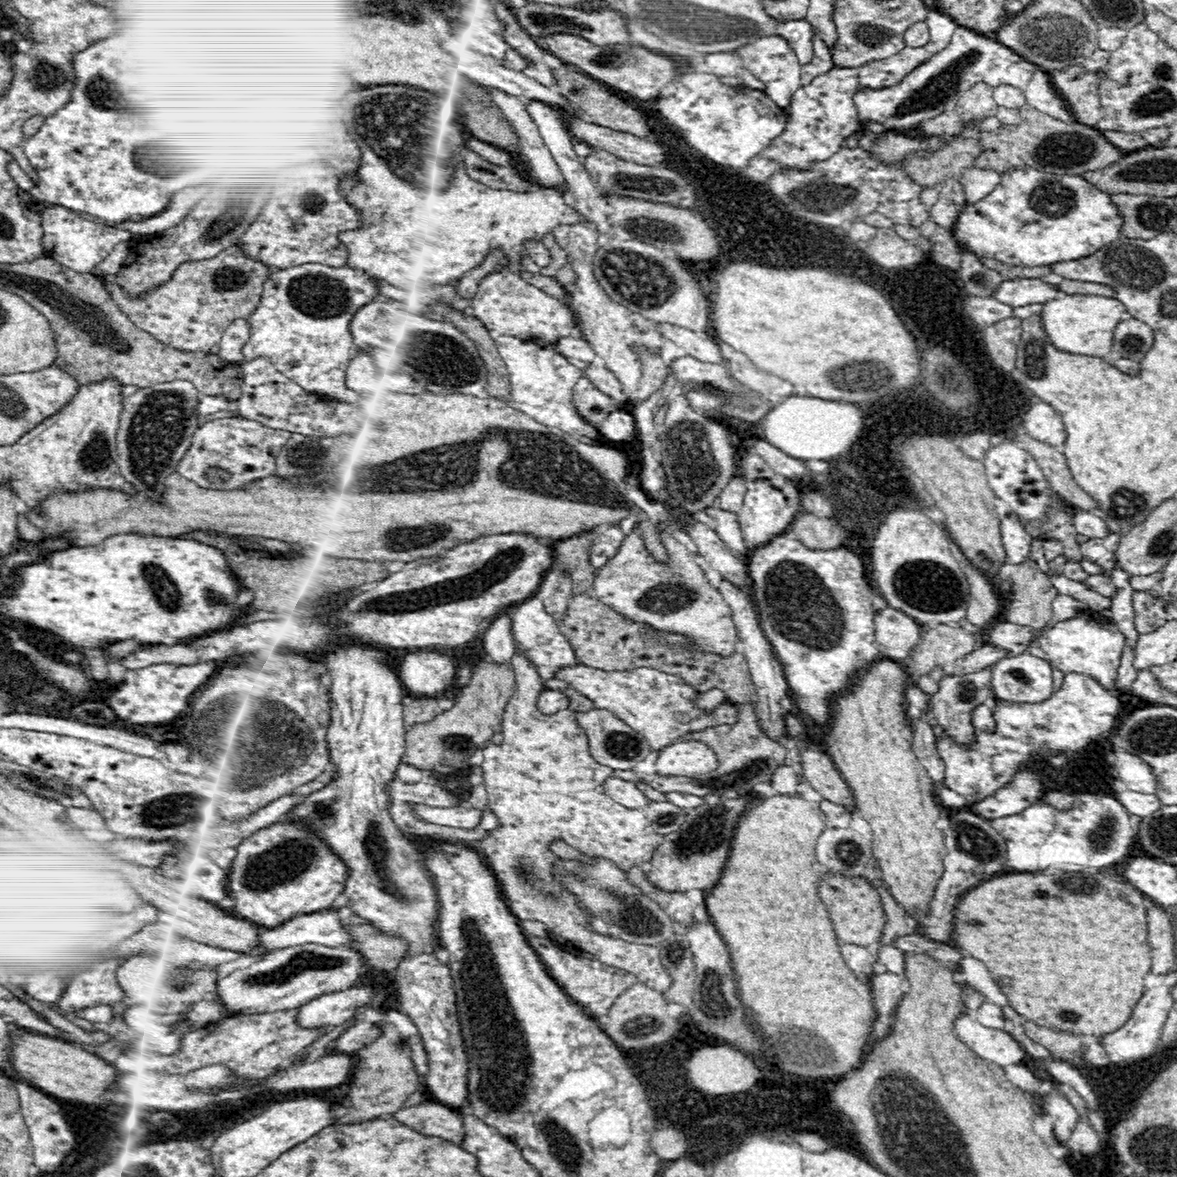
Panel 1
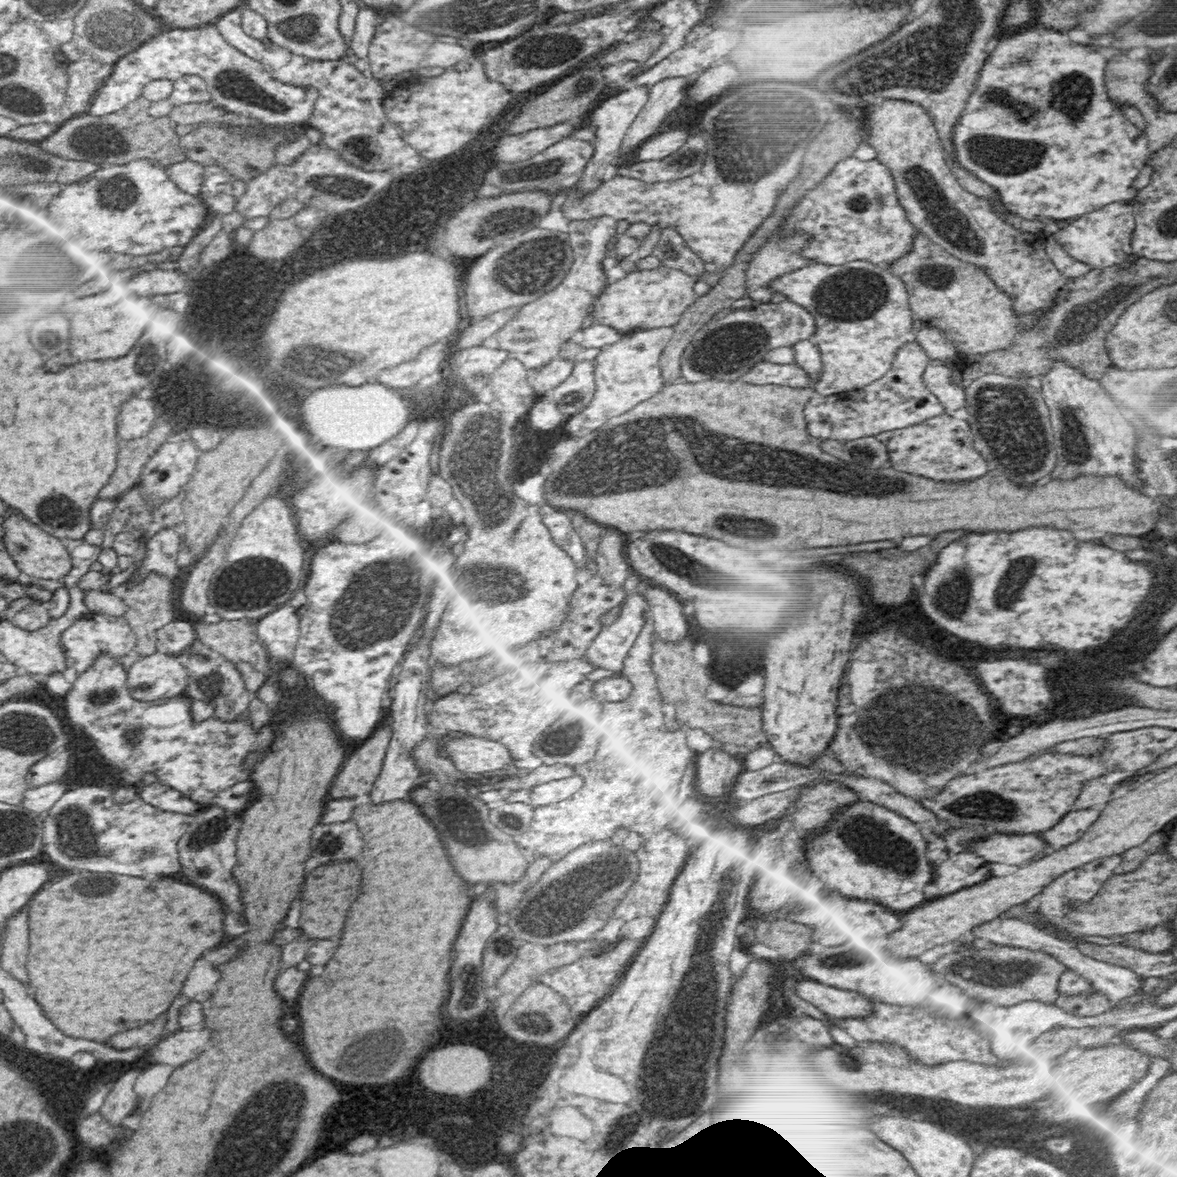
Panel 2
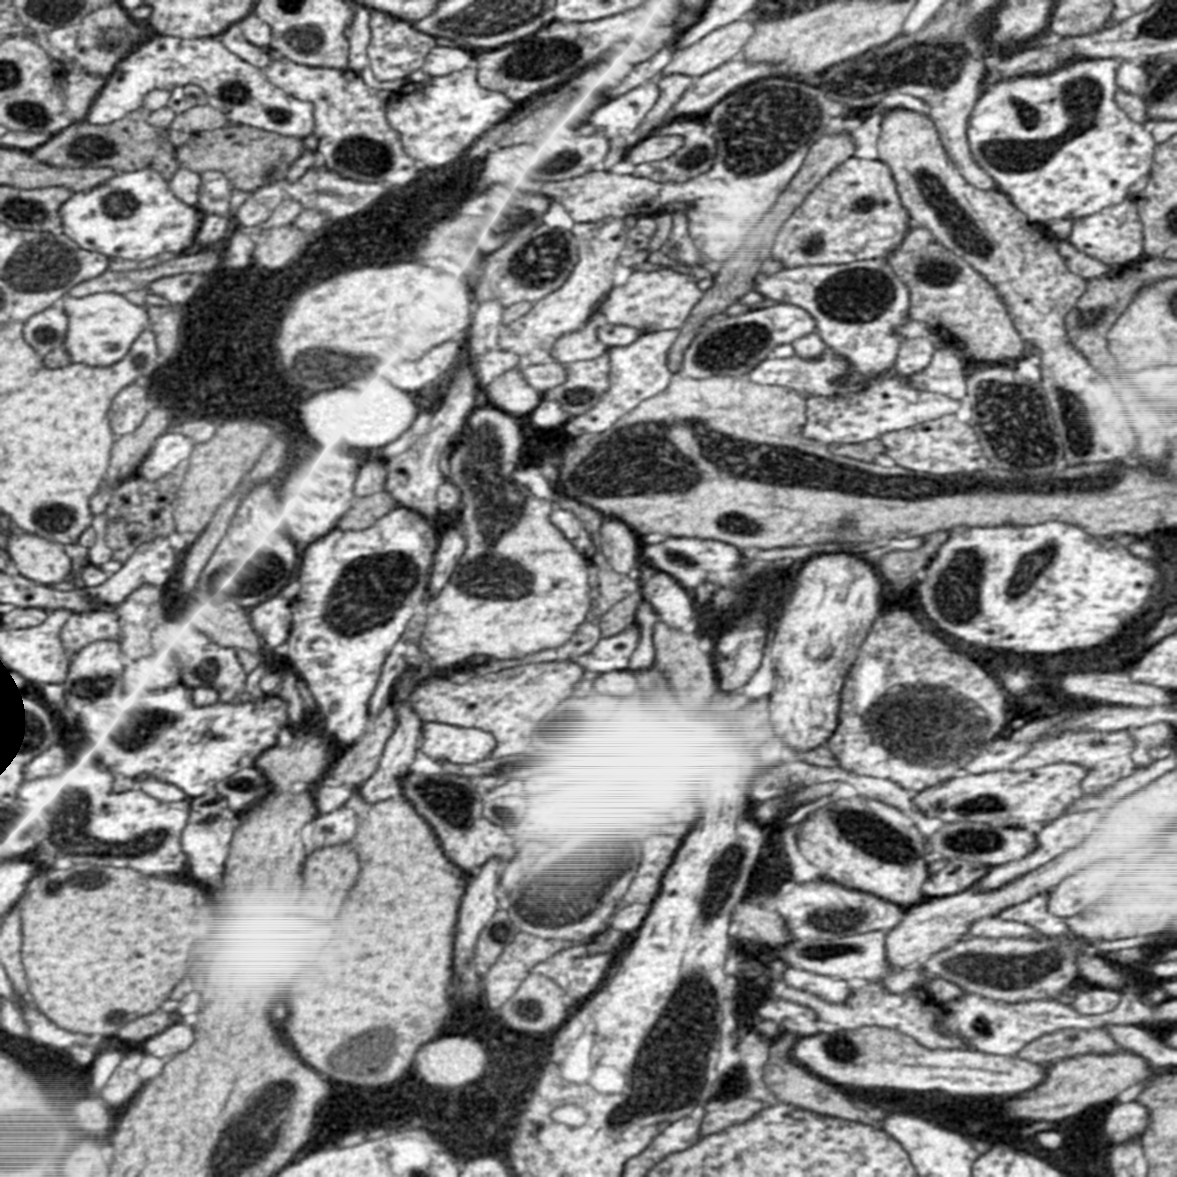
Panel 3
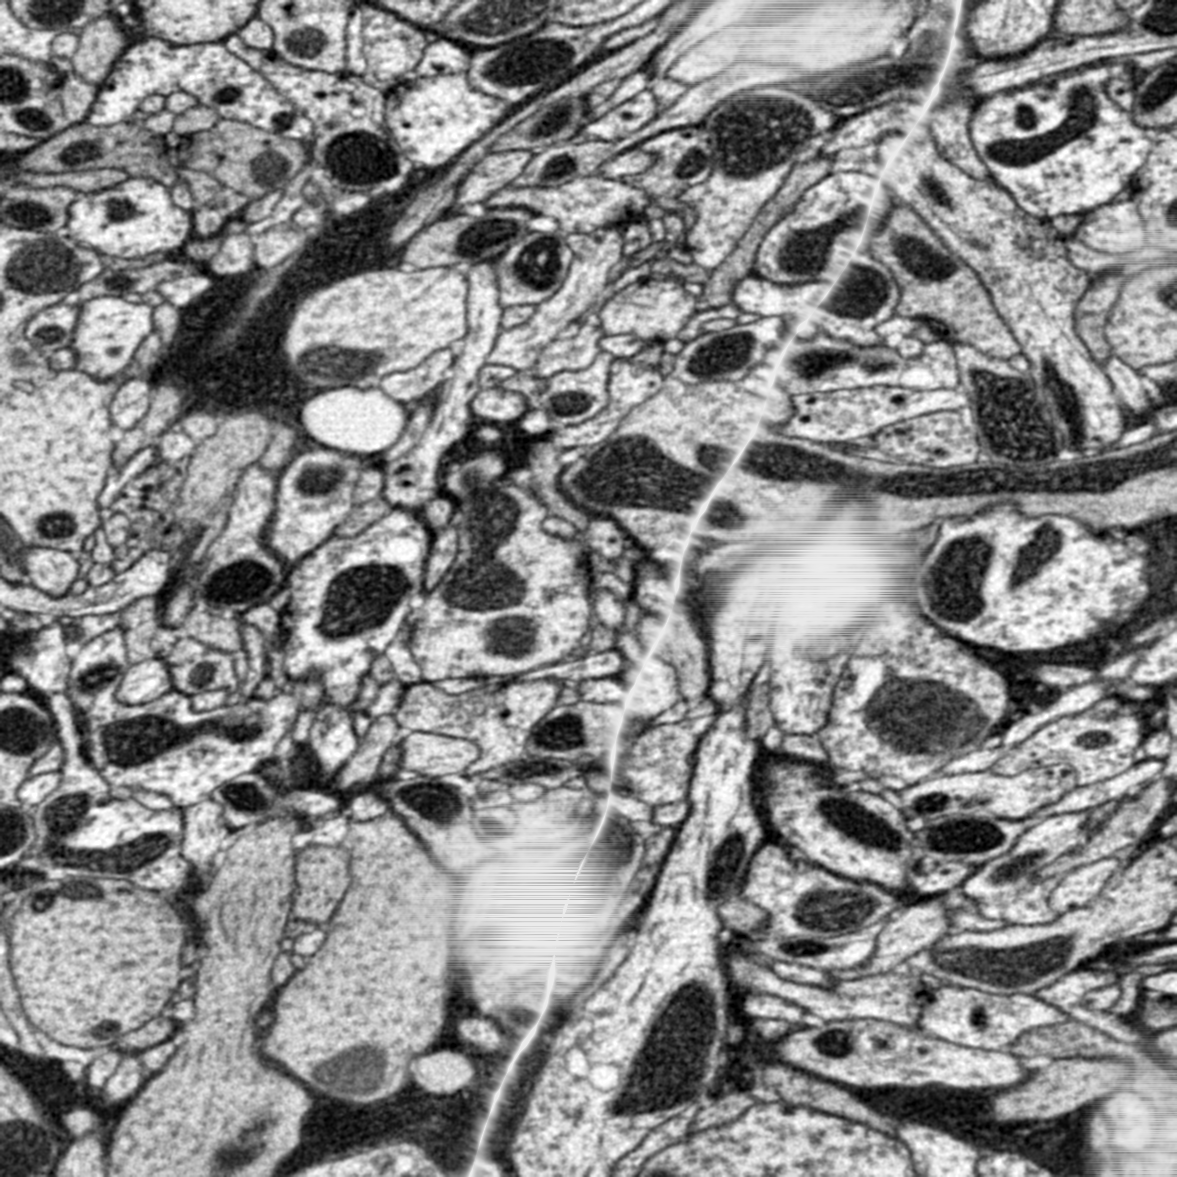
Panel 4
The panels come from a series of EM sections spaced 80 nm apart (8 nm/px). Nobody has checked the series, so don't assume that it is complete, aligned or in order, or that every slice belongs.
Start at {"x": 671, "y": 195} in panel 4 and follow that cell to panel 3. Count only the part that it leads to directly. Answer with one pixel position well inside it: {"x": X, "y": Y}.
{"x": 696, "y": 157}

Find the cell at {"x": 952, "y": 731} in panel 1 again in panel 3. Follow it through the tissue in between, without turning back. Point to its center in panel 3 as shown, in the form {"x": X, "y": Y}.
{"x": 205, "y": 664}

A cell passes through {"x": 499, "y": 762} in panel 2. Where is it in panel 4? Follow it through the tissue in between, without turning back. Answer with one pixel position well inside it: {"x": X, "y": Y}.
{"x": 433, "y": 755}

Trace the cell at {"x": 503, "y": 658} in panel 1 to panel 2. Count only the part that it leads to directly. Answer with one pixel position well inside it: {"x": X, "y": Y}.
{"x": 670, "y": 625}

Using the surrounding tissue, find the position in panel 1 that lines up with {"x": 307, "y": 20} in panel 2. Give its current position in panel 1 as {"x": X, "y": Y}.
{"x": 863, "y": 28}

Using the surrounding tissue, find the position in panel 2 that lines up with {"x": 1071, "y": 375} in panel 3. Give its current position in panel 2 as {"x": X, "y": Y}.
{"x": 1063, "y": 375}

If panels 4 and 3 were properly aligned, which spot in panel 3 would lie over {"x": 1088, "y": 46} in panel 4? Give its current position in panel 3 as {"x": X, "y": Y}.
{"x": 1088, "y": 49}

